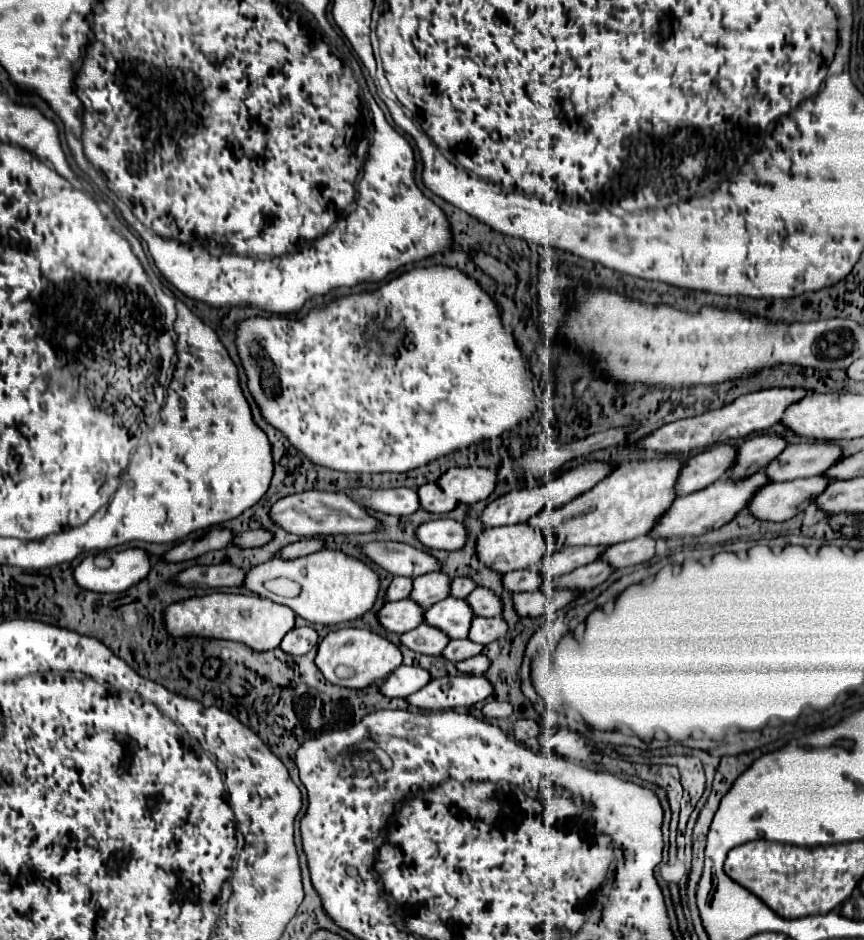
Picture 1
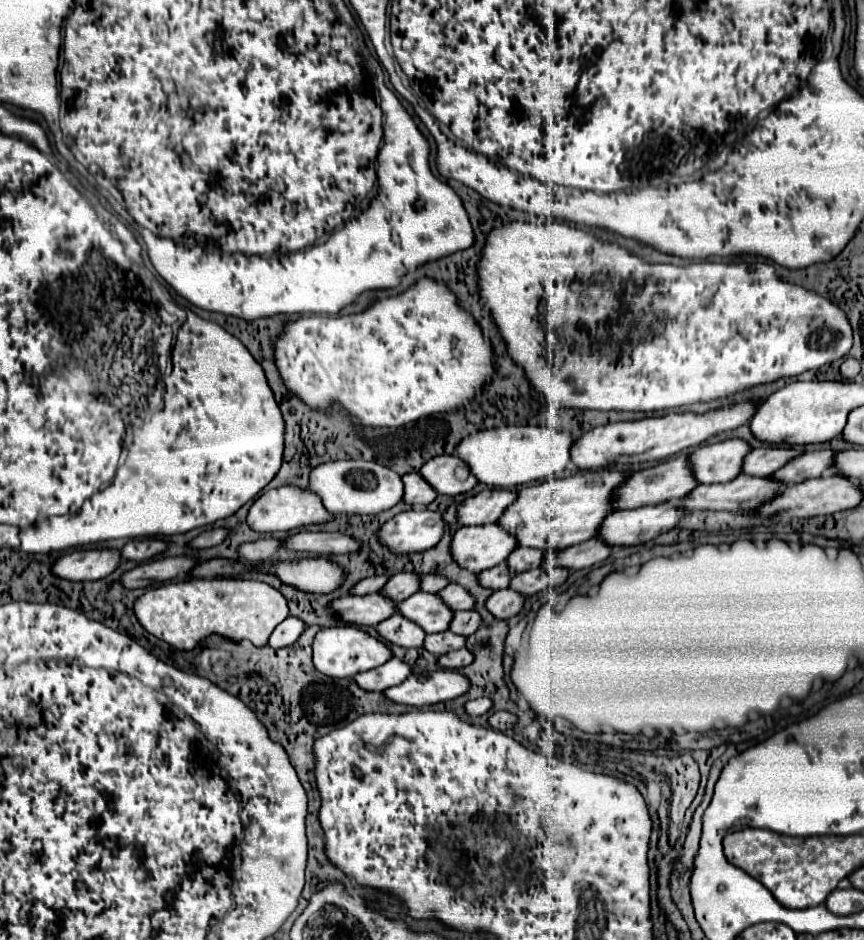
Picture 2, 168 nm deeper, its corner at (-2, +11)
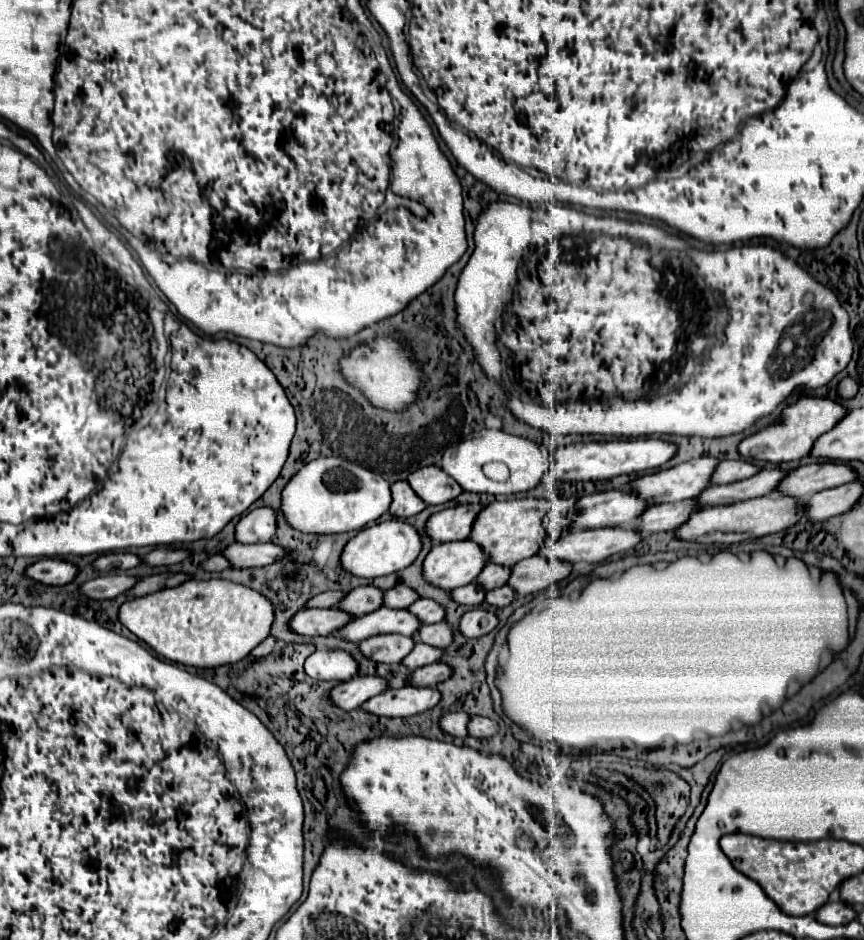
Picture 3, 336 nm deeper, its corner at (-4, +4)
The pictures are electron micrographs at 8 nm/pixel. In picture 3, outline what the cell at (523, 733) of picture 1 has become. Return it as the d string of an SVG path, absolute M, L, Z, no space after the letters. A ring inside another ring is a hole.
M472 716L470 724L468 724L468 734L476 736L476 738L490 738L496 732L498 732L498 724L484 716Z

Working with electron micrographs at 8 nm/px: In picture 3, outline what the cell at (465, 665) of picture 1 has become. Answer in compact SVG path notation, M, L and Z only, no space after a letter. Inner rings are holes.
M436 662L436 664L418 668L412 674L412 684L414 686L436 686L436 684L444 682L448 676L452 676L452 668L444 662Z

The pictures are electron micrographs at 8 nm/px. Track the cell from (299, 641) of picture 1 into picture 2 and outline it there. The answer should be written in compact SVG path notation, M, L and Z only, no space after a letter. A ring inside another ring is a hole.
M286 617L270 635L268 639L268 645L274 647L274 649L280 649L280 647L286 647L290 643L294 643L294 639L298 639L298 635L304 631L304 623L300 619L294 619L294 617Z

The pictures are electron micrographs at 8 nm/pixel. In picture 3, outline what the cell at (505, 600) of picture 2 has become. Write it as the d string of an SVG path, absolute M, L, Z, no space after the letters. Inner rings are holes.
M472 608L460 620L460 632L468 638L480 638L484 634L490 634L496 626L498 626L498 616L482 608Z

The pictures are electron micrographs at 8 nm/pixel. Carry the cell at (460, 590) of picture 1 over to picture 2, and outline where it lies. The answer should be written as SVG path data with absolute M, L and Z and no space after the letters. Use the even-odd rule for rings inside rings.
M422 575L420 577L420 591L424 593L438 593L442 587L446 587L446 579L440 575Z

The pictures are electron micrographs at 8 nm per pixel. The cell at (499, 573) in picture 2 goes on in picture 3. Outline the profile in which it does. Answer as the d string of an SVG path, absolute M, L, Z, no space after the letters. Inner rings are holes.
M476 582L452 590L452 598L456 602L468 604L468 606L480 606L484 602L484 594L486 594L486 590L480 590L480 586L476 586Z

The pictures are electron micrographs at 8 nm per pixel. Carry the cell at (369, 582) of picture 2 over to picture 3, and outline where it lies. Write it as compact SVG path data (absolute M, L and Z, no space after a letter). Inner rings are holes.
M336 590L336 592L318 594L318 596L314 596L314 598L306 604L306 608L334 608L336 604L340 604L340 602L344 600L344 594L348 594L348 592Z

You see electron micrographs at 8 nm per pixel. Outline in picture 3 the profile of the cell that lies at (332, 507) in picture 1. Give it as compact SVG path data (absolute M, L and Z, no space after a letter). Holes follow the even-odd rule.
M262 506L246 516L240 518L236 524L236 540L242 544L256 544L256 542L270 542L272 534L276 534L278 518L276 510Z

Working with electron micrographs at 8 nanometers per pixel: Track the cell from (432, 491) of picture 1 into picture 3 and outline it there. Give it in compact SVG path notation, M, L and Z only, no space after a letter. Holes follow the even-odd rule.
M406 480L392 484L392 506L390 512L396 518L410 518L426 508L426 502L408 486Z

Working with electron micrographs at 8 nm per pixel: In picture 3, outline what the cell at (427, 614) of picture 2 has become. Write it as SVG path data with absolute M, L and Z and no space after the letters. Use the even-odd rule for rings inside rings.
M382 606L376 612L352 620L348 626L338 630L338 634L352 642L362 642L364 638L376 634L404 634L412 638L420 626L422 622L416 622L408 610L392 610Z

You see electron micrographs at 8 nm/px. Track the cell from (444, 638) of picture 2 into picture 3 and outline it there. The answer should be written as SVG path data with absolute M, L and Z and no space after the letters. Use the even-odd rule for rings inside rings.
M416 644L414 650L402 662L410 670L416 670L416 668L422 668L422 666L428 666L428 664L434 664L434 662L440 662L440 654L442 652L444 652L444 648L438 648L438 646Z

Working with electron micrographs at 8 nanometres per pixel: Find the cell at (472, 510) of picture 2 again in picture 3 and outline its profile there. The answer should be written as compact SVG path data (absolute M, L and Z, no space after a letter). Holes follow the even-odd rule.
M462 504L442 510L428 520L428 534L436 542L466 540L472 532L472 522L476 520L476 514L480 514L480 510L484 510L484 504Z

